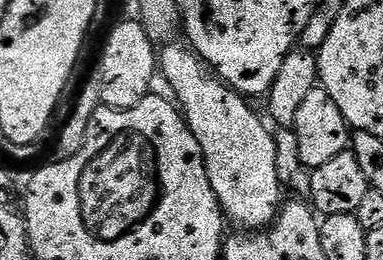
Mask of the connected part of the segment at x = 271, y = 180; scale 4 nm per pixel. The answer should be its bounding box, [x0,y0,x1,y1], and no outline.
[160,43,284,231]

